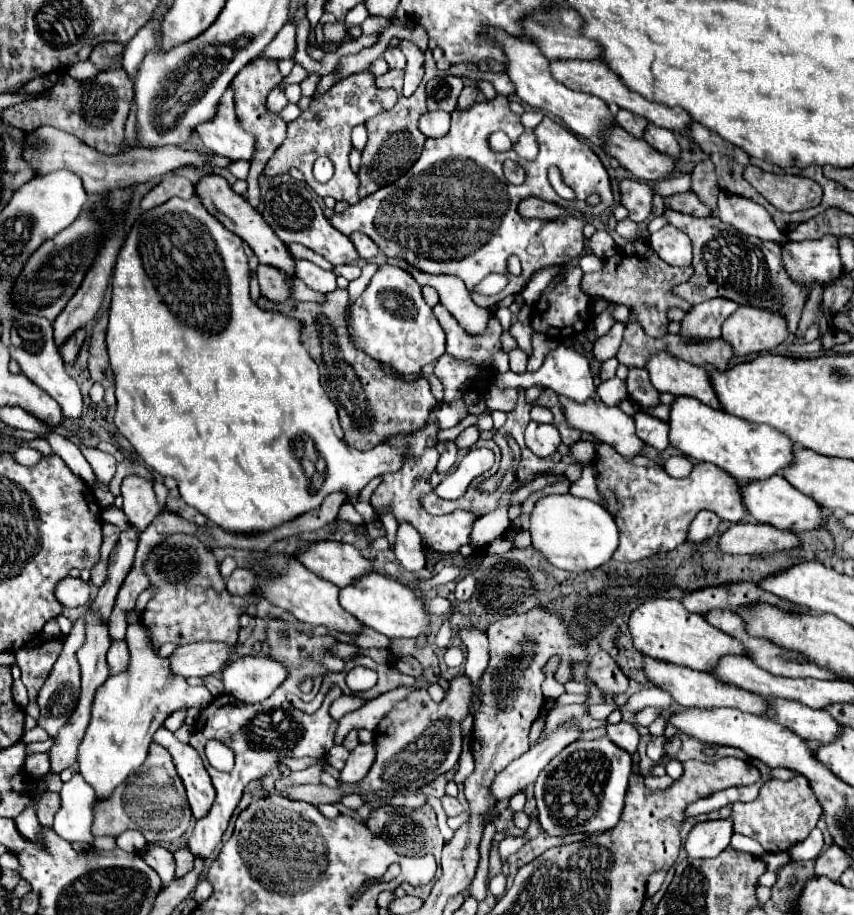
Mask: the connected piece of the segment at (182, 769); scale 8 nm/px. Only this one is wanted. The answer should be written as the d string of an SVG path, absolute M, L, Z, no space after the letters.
M161 726L153 740L173 756L173 764L177 768L179 778L183 780L183 786L187 790L187 798L193 810L195 818L201 818L207 814L215 800L215 788L211 786L211 778L201 762L201 756L191 744L179 742L171 730Z

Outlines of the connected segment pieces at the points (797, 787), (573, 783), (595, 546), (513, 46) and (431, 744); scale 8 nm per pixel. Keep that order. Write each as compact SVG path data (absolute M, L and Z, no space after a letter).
M797 776L789 782L769 780L761 786L759 796L753 802L735 802L731 818L735 832L757 840L767 852L785 852L809 836L822 813L809 782L803 776Z
M607 736L565 746L535 780L537 818L543 830L551 836L611 830L623 810L631 766L633 756L625 754L625 750L615 746Z
M549 494L535 502L531 512L531 544L553 566L569 572L595 570L605 564L619 546L619 532L613 516L597 502L573 494Z
M485 26L483 28L483 36L489 40L489 42L495 42L499 44L499 48L503 50L505 54L505 68L507 68L507 76L511 78L511 82L515 84L515 94L529 106L533 108L539 108L539 110L545 110L553 116L559 116L563 118L563 122L567 124L567 128L571 128L575 134L579 136L585 136L589 138L593 144L601 144L599 140L599 130L609 124L613 120L607 104L601 100L601 98L595 98L591 94L583 94L583 92L577 92L577 90L571 90L567 86L563 86L561 82L555 82L555 78L551 76L549 72L549 60L539 54L539 48L527 40L519 42L521 38L515 38L515 36L509 36L507 32L499 30L499 28L493 28L493 26Z
M455 676L449 682L449 690L441 702L433 702L427 690L415 690L405 700L397 702L391 712L379 722L375 730L375 746L377 758L369 770L369 774L355 786L339 786L337 790L329 790L327 786L297 786L287 792L279 792L275 788L265 790L265 794L279 794L293 800L303 800L309 804L335 804L343 794L353 794L357 790L377 792L377 794L413 794L421 786L429 784L439 774L449 772L461 756L463 748L463 730L461 722L469 716L469 700L473 688L471 680L463 676Z

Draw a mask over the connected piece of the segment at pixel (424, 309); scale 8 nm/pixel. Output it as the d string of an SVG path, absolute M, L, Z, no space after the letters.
M383 264L369 280L363 298L349 306L347 332L357 350L381 364L389 364L399 374L421 372L425 364L445 354L445 334L433 308L423 300L421 286L397 264Z

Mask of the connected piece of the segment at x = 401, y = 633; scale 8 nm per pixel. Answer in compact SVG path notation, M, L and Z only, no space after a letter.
M379 572L367 574L367 578L363 578L363 582L355 582L355 586L341 588L339 602L343 610L359 618L359 622L363 622L365 626L385 634L387 638L415 638L429 632L429 616L421 606L419 594L409 586Z

